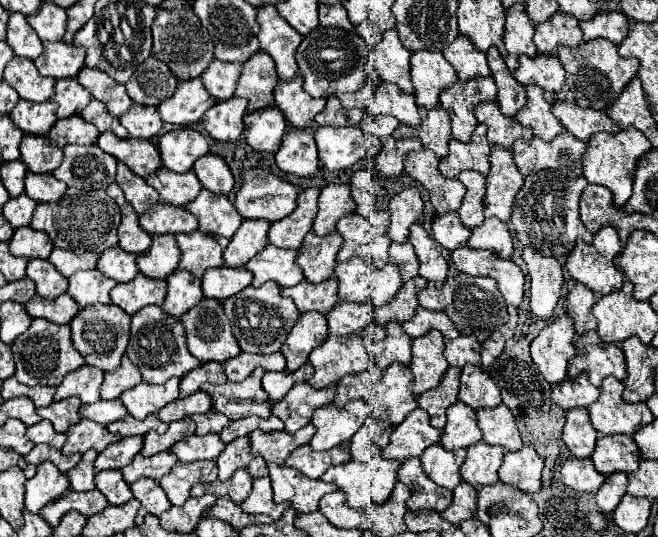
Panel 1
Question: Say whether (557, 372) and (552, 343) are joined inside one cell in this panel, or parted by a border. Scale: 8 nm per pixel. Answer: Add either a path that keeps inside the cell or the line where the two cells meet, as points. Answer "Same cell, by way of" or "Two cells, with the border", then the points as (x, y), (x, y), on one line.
Same cell, by way of (552, 357)

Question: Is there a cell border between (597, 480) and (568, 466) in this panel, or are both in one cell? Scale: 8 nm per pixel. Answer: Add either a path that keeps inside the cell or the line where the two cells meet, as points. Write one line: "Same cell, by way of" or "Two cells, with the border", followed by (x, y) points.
Same cell, by way of (583, 473)

